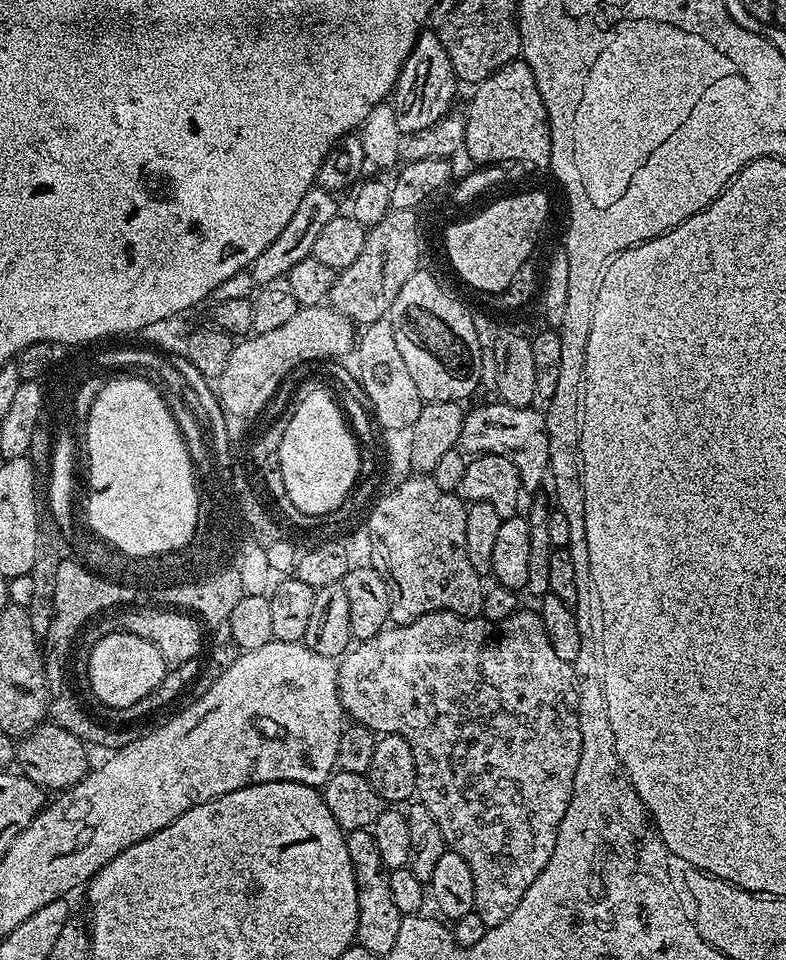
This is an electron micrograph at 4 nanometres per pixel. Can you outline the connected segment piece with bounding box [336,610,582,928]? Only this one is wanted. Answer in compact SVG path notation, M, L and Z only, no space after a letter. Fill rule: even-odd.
M518 610L510 618L498 621L465 618L454 612L431 612L409 624L383 628L374 634L374 638L359 641L344 653L336 669L340 701L345 713L355 723L366 726L371 732L401 736L410 742L410 754L414 754L416 767L416 796L419 803L434 814L434 822L438 822L438 830L442 830L445 845L466 858L466 866L470 866L470 874L474 874L474 910L488 928L497 928L506 922L506 918L518 910L518 902L522 902L534 878L546 870L546 862L550 862L550 854L554 854L558 826L562 826L566 806L572 797L574 774L578 770L582 750L582 730L578 726L580 689L577 669L554 654L554 646L550 646L550 638L546 638L539 611L524 611Z

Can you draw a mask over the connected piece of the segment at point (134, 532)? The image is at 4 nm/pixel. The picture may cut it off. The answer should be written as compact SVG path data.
M124 374L121 380L109 379L92 404L89 412L88 423L82 432L82 440L88 443L88 486L86 505L86 524L89 529L98 530L103 536L108 536L110 543L120 544L127 551L135 552L161 552L166 546L182 544L186 548L193 543L196 534L196 523L198 522L199 502L202 499L201 493L196 493L196 476L191 455L184 442L184 435L176 424L175 415L171 410L169 401L160 397L160 392L148 381L148 378L141 378L136 374Z

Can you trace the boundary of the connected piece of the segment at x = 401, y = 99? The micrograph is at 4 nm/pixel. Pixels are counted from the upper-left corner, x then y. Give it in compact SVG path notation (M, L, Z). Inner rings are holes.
M421 31L402 66L390 97L401 134L421 132L434 126L443 116L449 115L453 111L452 99L456 96L456 87L458 81L450 66L450 58L446 58L442 42L438 42L435 32Z

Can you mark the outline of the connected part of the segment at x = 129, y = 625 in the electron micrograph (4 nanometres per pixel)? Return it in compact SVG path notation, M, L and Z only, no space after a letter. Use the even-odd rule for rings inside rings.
M133 607L115 614L101 615L95 622L89 623L83 629L82 641L84 640L85 649L90 650L102 638L115 632L134 634L138 638L146 638L146 642L150 642L150 646L154 646L158 654L162 654L165 665L175 666L195 660L201 655L206 636L200 633L200 628L202 629L201 621L187 611L173 610L170 607Z

